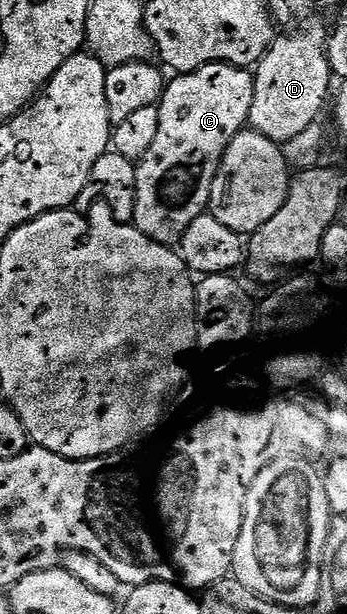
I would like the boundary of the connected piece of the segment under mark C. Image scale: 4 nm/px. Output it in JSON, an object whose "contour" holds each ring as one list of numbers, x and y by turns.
{"contour":[[211,63,193,69,191,73,180,73,175,81,165,86,157,102,160,115,160,127,156,130,156,139,152,147,137,162,136,168,136,203,134,204,133,224,161,245,177,246,182,240,184,231,192,219,207,212,212,195,212,183,216,171,222,162,228,143,237,133,247,128,254,94,254,74,249,68,231,63]]}

